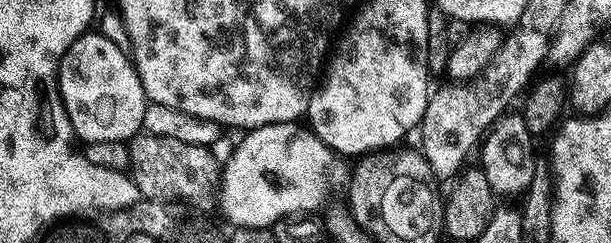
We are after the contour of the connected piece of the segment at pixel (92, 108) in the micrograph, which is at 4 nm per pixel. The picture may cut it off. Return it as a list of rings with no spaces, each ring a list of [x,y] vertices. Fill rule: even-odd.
[[[92,34],[78,36],[61,56],[60,96],[77,140],[123,144],[133,135],[141,134],[149,100],[144,98],[142,81],[129,52],[104,35]]]

